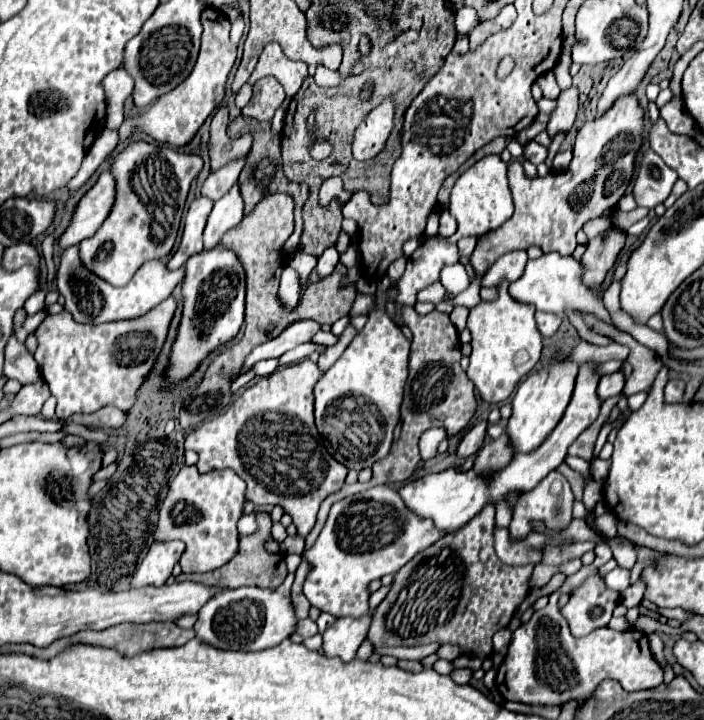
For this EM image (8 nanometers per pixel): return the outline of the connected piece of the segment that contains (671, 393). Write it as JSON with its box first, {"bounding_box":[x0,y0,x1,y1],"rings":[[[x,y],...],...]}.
{"bounding_box":[665,376,685,402],"rings":[[[673,376],[665,386],[665,400],[667,402],[683,402],[683,392],[685,392],[685,382],[681,378]]]}

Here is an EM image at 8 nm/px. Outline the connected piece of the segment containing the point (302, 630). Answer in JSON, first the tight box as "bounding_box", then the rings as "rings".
{"bounding_box":[297,618,319,638],"rings":[[[305,618],[305,620],[299,620],[299,624],[297,624],[297,634],[301,634],[303,638],[309,638],[309,636],[319,634],[319,630],[317,630],[317,624],[315,624],[311,618]]]}

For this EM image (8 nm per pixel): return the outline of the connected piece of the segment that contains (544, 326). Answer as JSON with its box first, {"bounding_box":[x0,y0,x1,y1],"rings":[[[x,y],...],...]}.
{"bounding_box":[535,312,561,338],"rings":[[[537,312],[535,318],[537,318],[539,332],[541,332],[543,336],[547,336],[547,338],[553,336],[553,334],[557,332],[557,328],[561,326],[561,316],[551,314],[551,312]]]}

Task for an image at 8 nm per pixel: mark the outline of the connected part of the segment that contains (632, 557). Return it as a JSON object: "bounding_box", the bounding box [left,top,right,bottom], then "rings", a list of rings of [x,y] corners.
{"bounding_box":[607,540,637,570],"rings":[[[607,540],[607,544],[611,546],[613,558],[621,568],[630,570],[634,566],[637,560],[637,553],[631,544],[625,544],[621,540]]]}

